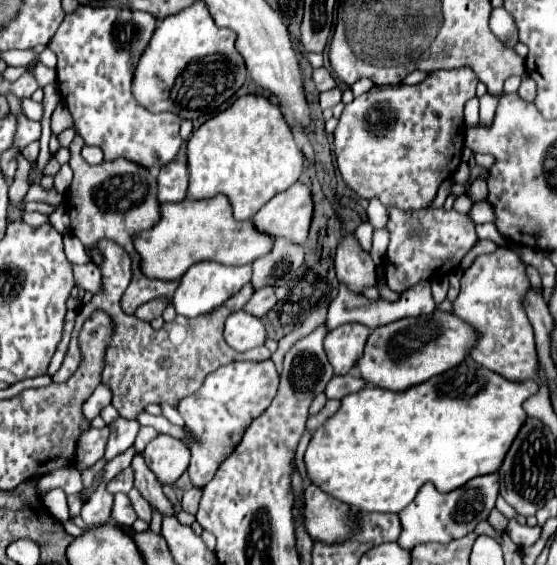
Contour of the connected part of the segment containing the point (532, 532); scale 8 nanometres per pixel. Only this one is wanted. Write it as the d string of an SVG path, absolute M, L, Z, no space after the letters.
M515 519L509 521L509 527L507 527L507 533L511 537L511 541L521 547L521 549L527 549L531 547L539 537L541 537L541 525L535 525L535 527L527 527L527 525L519 525Z

